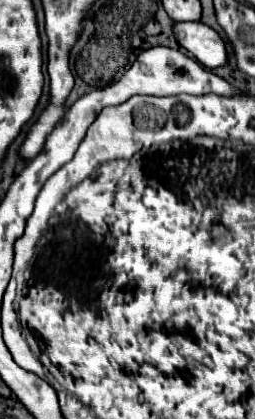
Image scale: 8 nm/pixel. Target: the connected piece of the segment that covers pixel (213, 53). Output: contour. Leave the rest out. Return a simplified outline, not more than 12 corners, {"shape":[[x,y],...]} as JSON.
{"shape":[[175,23],[179,43],[205,67],[227,63],[221,35],[203,23]]}

